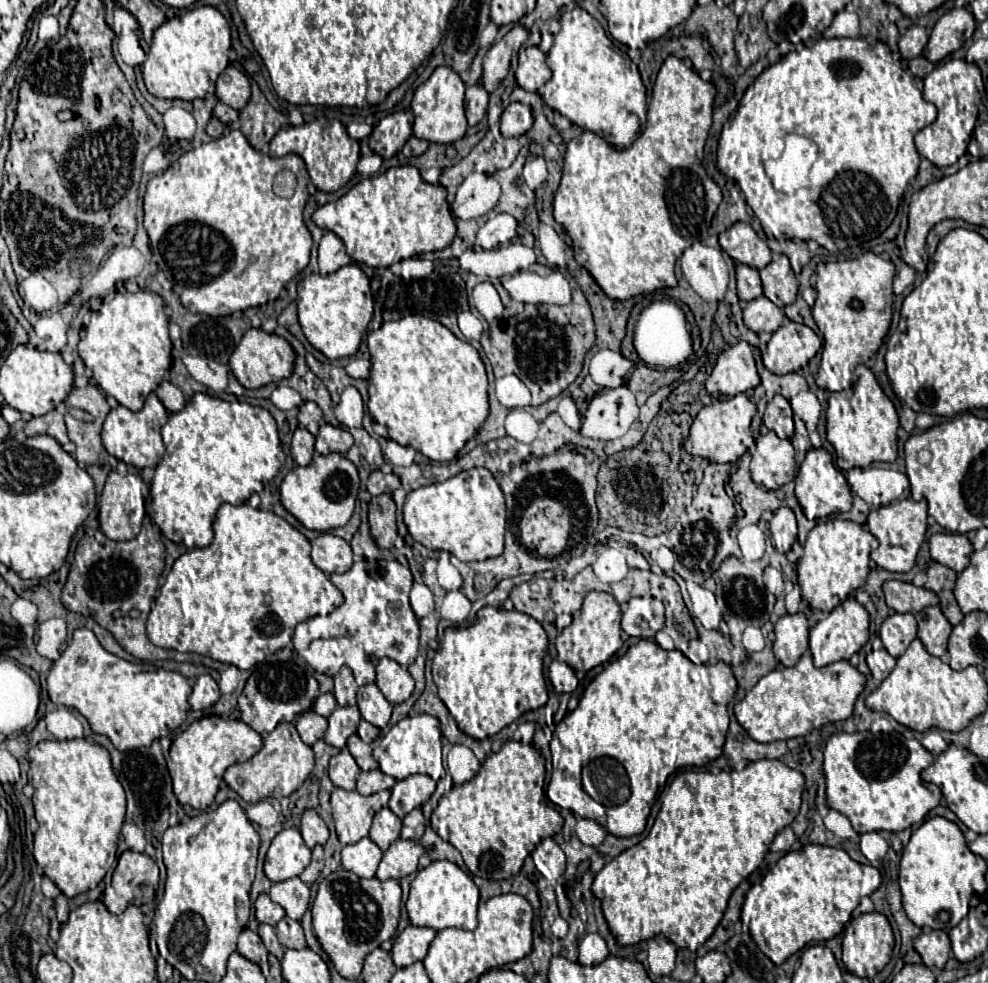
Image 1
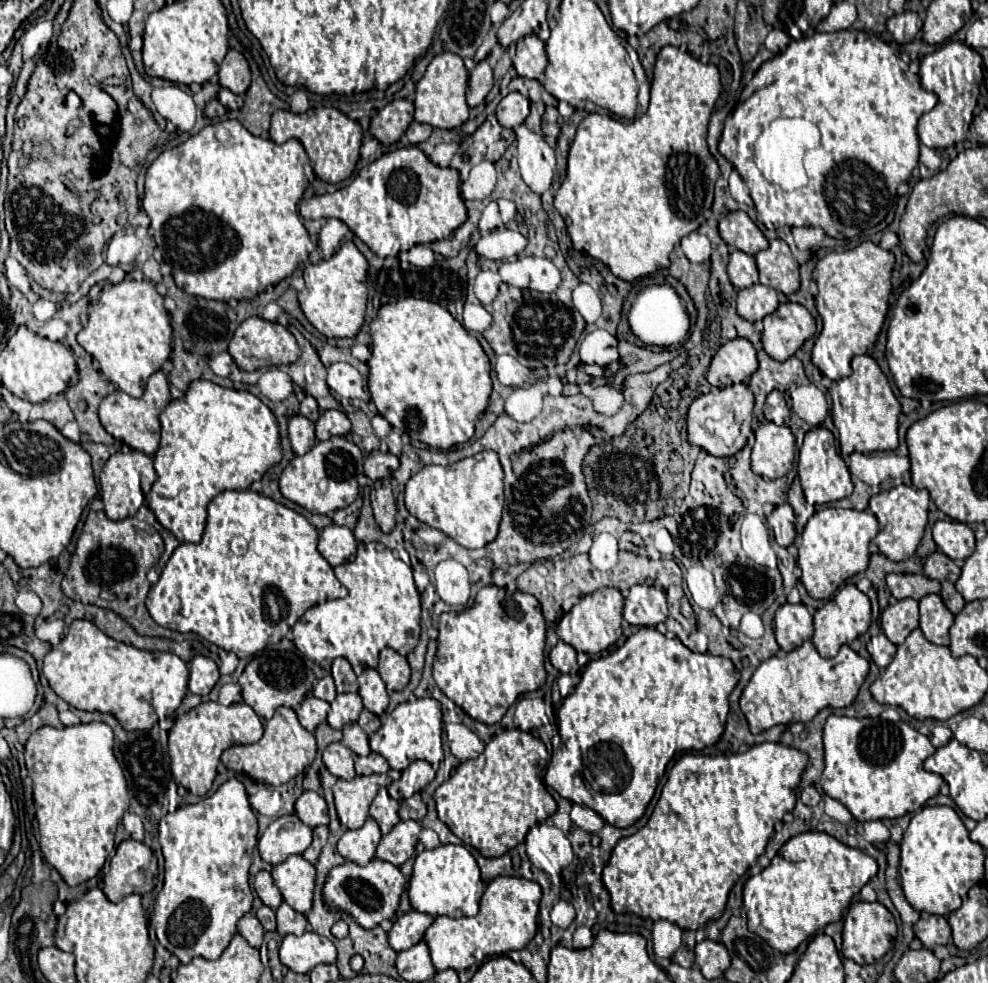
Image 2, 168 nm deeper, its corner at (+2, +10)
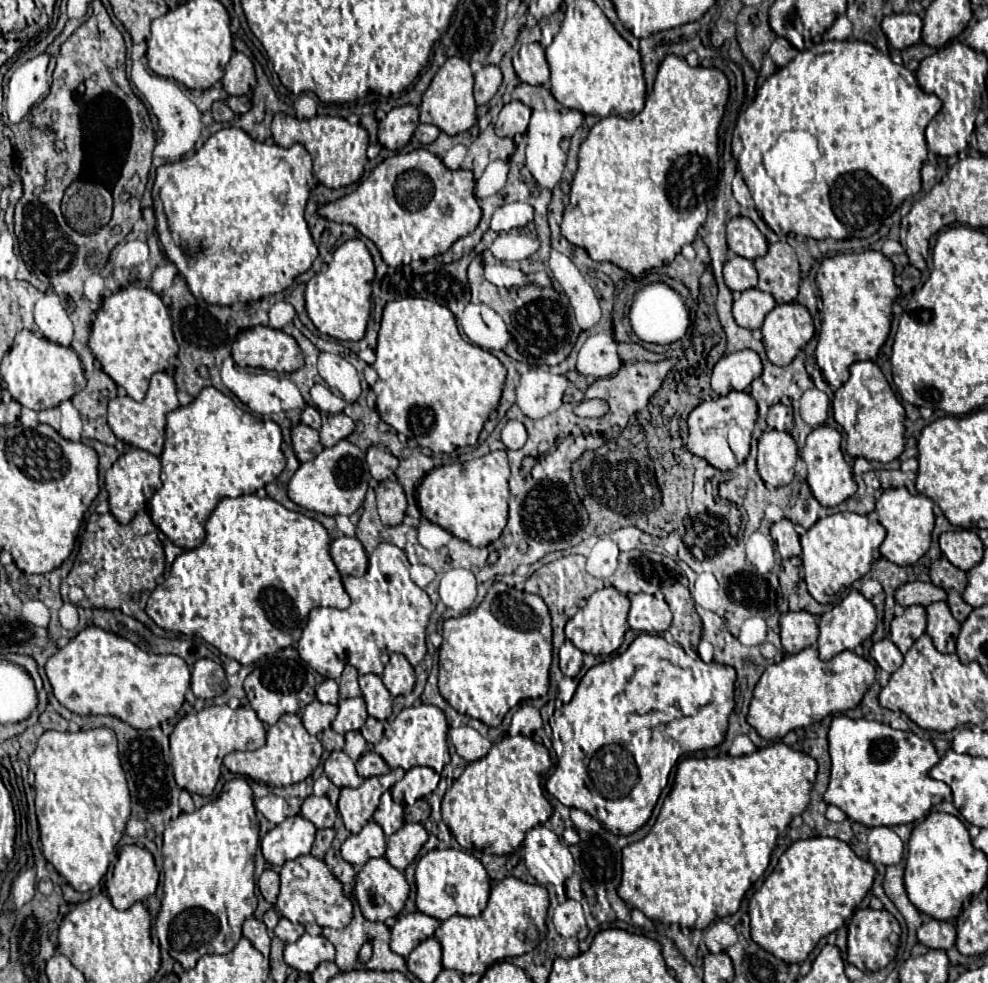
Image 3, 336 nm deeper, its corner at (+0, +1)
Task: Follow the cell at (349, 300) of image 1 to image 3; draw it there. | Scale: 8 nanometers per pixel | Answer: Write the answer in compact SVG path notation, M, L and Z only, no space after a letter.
M349 239L341 243L333 261L325 271L317 273L305 287L305 305L315 327L341 341L359 341L365 335L365 327L371 313L371 283L375 279L375 265L367 245L361 239Z

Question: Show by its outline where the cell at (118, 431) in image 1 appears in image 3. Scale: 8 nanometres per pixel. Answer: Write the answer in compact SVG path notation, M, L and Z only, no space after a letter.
M155 373L151 377L149 391L141 403L133 401L127 395L115 397L109 401L109 427L113 429L117 439L133 447L145 449L153 455L161 455L163 441L165 441L165 415L177 407L179 407L179 401L177 401L177 389L175 389L173 377L169 377L167 373Z

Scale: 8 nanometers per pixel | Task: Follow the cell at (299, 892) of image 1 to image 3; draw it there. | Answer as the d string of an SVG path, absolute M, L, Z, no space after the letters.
M301 855L281 867L281 891L275 907L293 923L317 923L331 929L347 927L353 917L353 901L345 895L343 883L329 871L323 859L313 855Z

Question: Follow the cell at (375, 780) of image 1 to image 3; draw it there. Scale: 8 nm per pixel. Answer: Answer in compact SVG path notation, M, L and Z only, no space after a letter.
M367 751L357 763L357 773L361 775L361 777L375 777L375 775L385 775L385 773L389 773L391 769L389 769L389 765L383 761L383 757L381 755L377 755L375 751Z

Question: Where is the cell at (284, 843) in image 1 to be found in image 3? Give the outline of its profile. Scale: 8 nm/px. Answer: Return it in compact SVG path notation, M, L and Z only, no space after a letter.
M301 815L287 817L275 829L271 829L263 841L261 851L269 865L283 865L285 861L307 855L315 841L315 825Z

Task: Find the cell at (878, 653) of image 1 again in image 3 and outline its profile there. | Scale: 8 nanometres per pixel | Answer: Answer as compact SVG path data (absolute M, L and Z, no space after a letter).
M881 639L873 645L871 657L877 661L877 665L887 671L887 673L895 673L901 665L903 665L903 653L895 647L895 643L891 639Z

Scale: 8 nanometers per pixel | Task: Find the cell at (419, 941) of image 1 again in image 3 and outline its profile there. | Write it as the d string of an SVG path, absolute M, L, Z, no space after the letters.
M419 911L409 915L399 915L397 923L391 927L391 949L407 957L421 941L425 941L437 931L439 923L441 923L439 919Z

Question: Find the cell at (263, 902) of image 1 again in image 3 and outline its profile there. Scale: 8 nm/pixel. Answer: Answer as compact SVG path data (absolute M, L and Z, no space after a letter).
M265 869L263 875L259 877L259 889L261 889L261 895L269 901L269 903L275 903L277 901L277 895L279 895L279 873L275 869Z

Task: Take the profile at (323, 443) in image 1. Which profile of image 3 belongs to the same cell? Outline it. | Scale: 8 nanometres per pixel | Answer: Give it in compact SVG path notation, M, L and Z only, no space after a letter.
M337 413L337 415L329 415L321 427L321 443L323 447L333 447L337 441L347 439L353 433L353 419L347 417L345 413Z

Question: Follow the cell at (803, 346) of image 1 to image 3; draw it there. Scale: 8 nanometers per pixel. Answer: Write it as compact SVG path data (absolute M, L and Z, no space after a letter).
M785 303L775 305L761 327L767 357L775 365L789 365L797 351L813 337L813 319L805 305Z

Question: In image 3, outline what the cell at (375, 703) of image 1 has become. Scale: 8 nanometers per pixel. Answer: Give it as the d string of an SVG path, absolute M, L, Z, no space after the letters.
M375 673L363 675L363 677L359 677L359 685L361 685L363 697L367 703L367 713L379 721L385 721L391 715L393 697L387 691L387 687L383 685L381 677Z

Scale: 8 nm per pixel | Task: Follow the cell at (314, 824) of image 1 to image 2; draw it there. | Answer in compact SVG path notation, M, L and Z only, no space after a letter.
M305 790L295 802L295 814L309 828L317 828L317 826L327 826L329 824L327 804L325 804L323 796L317 794L317 792Z

